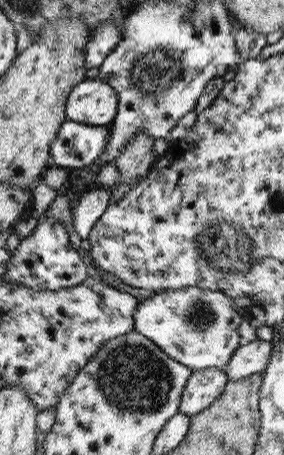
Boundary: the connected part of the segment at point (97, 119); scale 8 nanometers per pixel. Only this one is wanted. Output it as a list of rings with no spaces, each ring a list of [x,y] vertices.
[[[87,79],[71,89],[66,120],[91,126],[110,125],[118,112],[118,93],[110,83]]]

